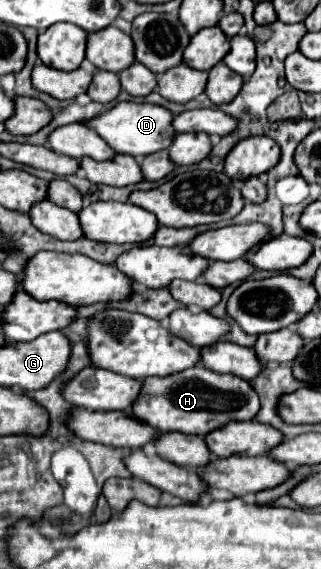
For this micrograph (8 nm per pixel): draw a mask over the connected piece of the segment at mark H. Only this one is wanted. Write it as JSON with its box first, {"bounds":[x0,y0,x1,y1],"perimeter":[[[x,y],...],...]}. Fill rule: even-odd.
{"bounds":[132,365,260,435],"perimeter":[[[204,365],[186,369],[176,377],[146,377],[140,401],[132,407],[134,417],[158,427],[162,433],[180,431],[186,435],[208,435],[230,421],[250,421],[260,409],[258,393],[252,385],[236,375],[214,373]]]}

